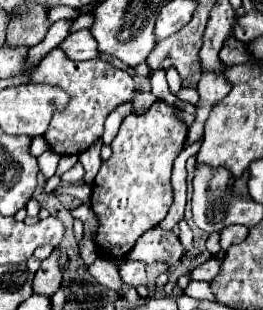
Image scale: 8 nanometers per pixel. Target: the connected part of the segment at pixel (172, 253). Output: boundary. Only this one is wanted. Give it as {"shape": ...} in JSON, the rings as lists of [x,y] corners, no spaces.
{"shape":[[[152,228],[142,238],[138,238],[132,252],[126,256],[128,260],[142,260],[146,264],[164,262],[170,268],[176,268],[184,256],[184,248],[174,232]]]}

